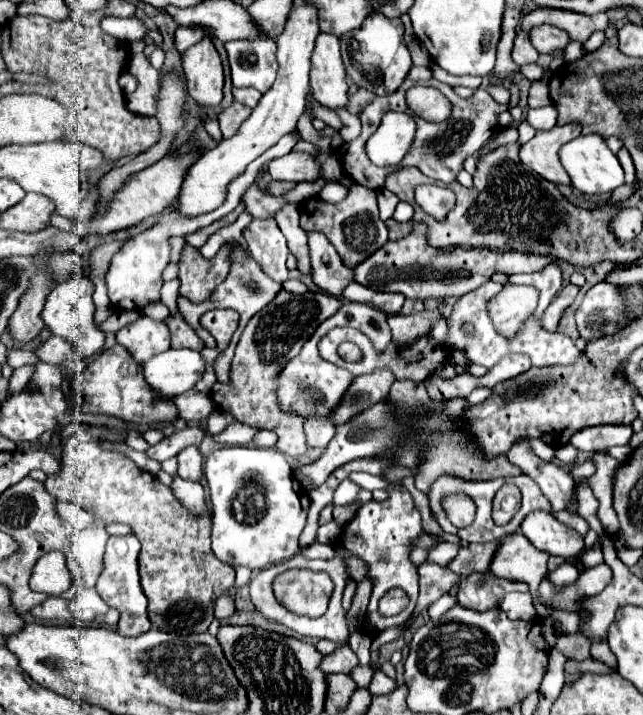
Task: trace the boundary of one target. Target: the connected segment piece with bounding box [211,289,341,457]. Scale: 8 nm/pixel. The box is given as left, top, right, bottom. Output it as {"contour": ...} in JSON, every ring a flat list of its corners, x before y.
{"contour":[[285,289,277,293,277,297,259,313,251,317,241,339,235,349,233,365,229,371,229,381,217,381,211,389,211,399,215,401,217,411,229,413,235,421,241,421,255,429,269,429,277,433,277,449,289,457,299,457,307,451,303,421,293,415,285,415,277,407,275,387,277,387,277,373,285,367,285,363,295,357,303,343,315,333,321,321,337,313,341,307,341,299,321,293,321,291,307,291,305,295,293,295]]}

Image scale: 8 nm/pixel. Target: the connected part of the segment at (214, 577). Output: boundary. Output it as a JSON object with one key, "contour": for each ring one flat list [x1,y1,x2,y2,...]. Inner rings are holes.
{"contour":[[95,429,89,431,77,431,63,449,63,469,55,477,47,477,45,489,59,501,71,501,77,507,93,507,103,515,103,519,109,523,119,521,131,525,133,533,141,541,141,550,138,557,139,574,143,593,149,601,149,619,155,629,169,631,169,633,205,633,207,627,213,621,213,607,215,599,223,595,225,589,233,587,235,581,235,569,215,557,211,551,211,513,205,511,197,517,193,517,171,493,167,485,163,485,155,475,149,471,139,469,133,461,129,461,123,455,107,453,95,445,95,437,107,437,107,439,121,439,113,431,107,429]]}

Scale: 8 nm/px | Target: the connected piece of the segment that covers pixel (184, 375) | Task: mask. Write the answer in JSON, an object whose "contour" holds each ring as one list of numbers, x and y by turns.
{"contour":[[167,349,143,363,145,381,171,397,189,391,201,373,203,357,191,349]]}

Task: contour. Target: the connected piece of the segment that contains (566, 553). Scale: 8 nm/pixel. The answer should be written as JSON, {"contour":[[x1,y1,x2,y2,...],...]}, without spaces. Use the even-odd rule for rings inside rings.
{"contour":[[533,511,521,523,523,535,541,551,559,555,563,559,577,557,583,551,583,537,571,527,563,525,553,513]]}

